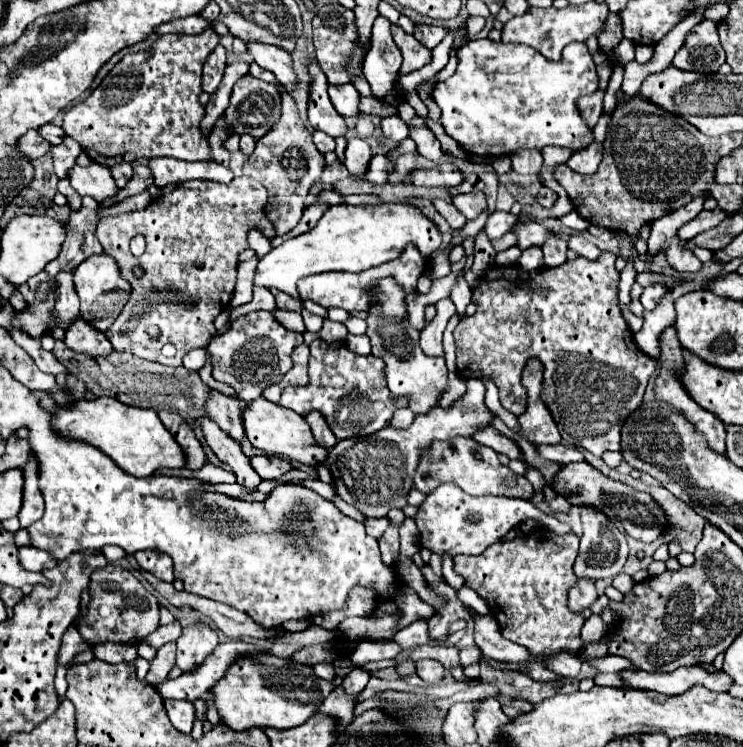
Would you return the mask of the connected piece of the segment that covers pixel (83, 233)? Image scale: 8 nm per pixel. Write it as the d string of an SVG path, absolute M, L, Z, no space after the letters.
M84 198L82 208L78 212L72 212L68 218L68 234L66 244L52 264L46 266L46 272L54 277L62 270L74 270L80 262L84 262L92 254L100 254L98 238L94 234L94 228L90 228L90 216L96 216L96 208L90 210L92 200Z

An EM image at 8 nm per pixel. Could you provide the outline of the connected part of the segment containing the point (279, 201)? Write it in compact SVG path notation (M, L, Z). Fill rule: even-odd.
M256 62L250 64L250 74L256 76L258 80L276 84L278 92L282 94L282 114L280 114L280 120L274 124L274 128L266 136L262 136L256 142L254 152L248 156L248 160L244 164L244 174L254 178L254 180L258 180L262 186L266 186L266 190L268 190L266 214L268 214L268 220L274 224L278 236L282 236L282 234L290 232L298 224L298 220L302 218L304 200L308 196L308 190L310 190L310 186L314 186L314 182L324 172L324 156L314 148L312 132L300 120L298 110L296 110L296 102L278 84L274 74L268 72L268 70L258 68Z

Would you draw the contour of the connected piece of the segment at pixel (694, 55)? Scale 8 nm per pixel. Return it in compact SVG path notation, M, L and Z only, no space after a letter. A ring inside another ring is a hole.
M702 20L688 32L684 46L676 52L672 60L672 66L680 70L712 74L712 72L718 72L718 68L724 62L726 62L726 54L718 38L716 22Z

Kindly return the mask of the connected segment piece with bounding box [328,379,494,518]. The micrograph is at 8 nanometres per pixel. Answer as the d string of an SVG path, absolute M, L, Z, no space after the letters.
M468 379L466 383L466 394L462 398L458 398L458 402L454 402L448 410L444 408L432 408L428 414L420 414L416 416L416 420L412 422L410 428L392 428L386 426L382 430L378 430L378 440L370 440L370 438L350 438L350 440L342 440L338 442L330 456L328 456L328 468L334 476L334 486L336 486L336 494L346 500L348 504L356 506L364 516L370 518L384 518L388 514L388 510L392 508L404 508L406 506L406 496L412 488L412 476L416 472L418 466L418 456L422 456L422 452L426 452L426 448L430 448L432 440L452 440L456 436L472 436L476 430L482 430L486 426L492 424L492 412L486 408L484 396L485 386L482 380Z

